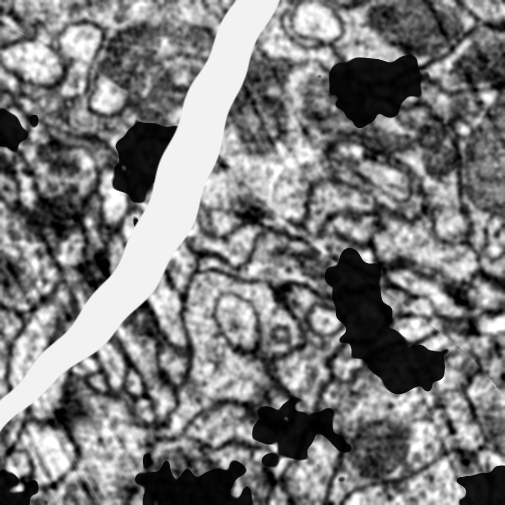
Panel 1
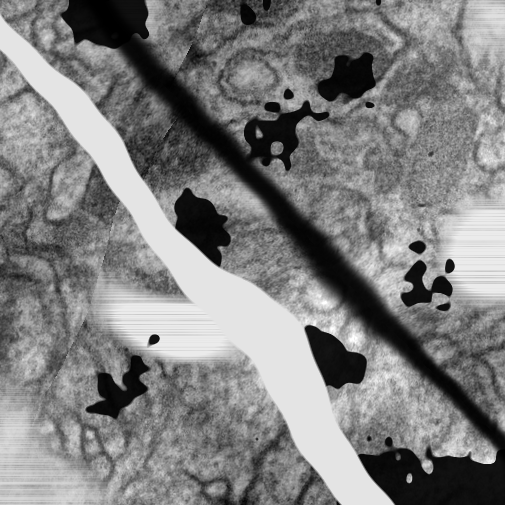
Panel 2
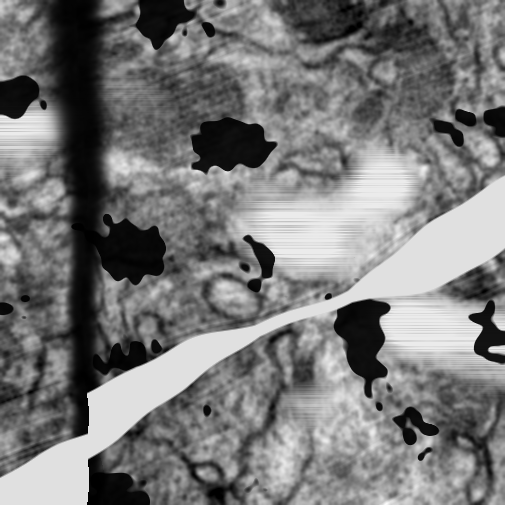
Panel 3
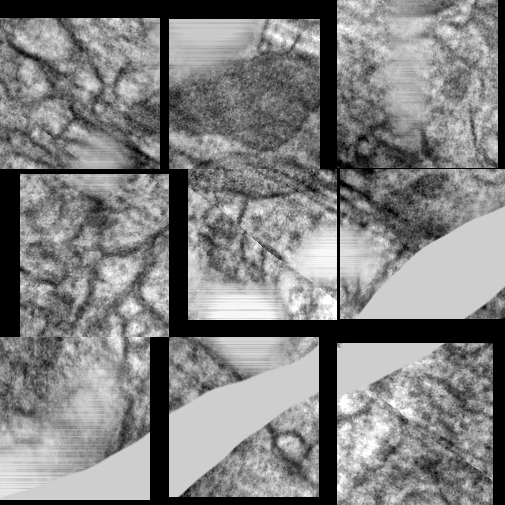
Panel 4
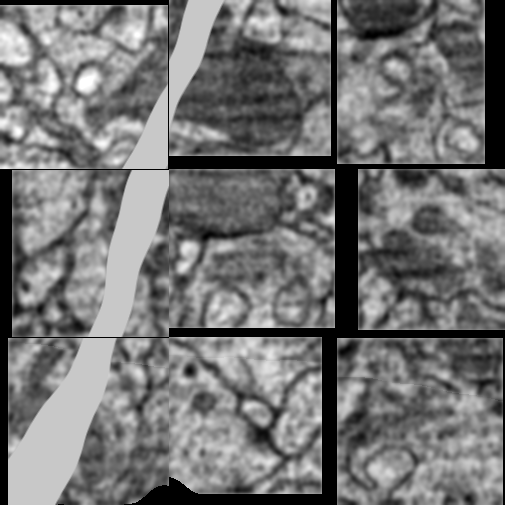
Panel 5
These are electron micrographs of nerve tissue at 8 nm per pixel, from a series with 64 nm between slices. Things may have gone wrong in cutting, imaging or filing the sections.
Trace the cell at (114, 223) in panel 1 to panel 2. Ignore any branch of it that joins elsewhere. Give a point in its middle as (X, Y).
(78, 381)

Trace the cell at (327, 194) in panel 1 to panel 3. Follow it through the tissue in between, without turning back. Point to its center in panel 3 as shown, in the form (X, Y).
(287, 180)

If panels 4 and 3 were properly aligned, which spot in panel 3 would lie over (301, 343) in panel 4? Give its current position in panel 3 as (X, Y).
(227, 399)

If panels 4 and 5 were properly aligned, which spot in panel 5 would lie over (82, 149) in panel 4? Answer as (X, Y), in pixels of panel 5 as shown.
(42, 153)

